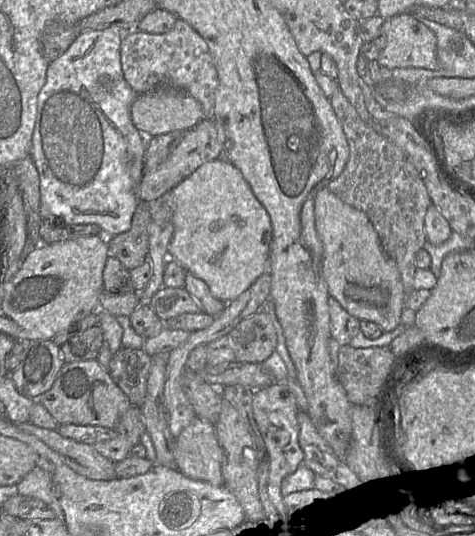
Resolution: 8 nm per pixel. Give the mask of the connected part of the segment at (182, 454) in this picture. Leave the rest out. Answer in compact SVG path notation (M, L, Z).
M196 418L176 438L174 457L176 469L185 476L214 486L223 486L224 451L214 425Z

